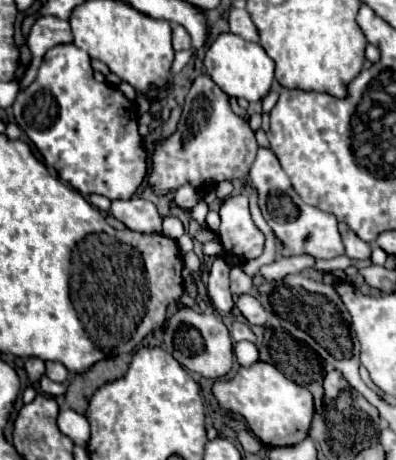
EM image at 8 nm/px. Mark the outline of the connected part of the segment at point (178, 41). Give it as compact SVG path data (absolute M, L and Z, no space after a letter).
M173 25L173 49L175 51L191 49L191 35L181 25Z

